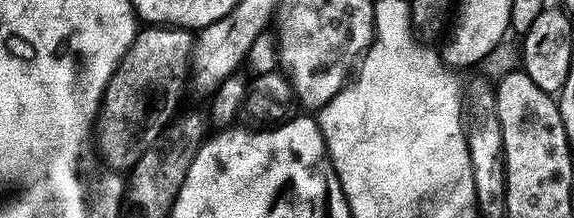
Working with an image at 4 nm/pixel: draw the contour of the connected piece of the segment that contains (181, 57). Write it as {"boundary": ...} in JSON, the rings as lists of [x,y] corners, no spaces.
{"boundary":[[[145,26],[138,31],[131,46],[117,63],[117,69],[105,87],[101,99],[101,111],[97,113],[95,125],[95,148],[100,159],[105,160],[115,170],[128,170],[147,154],[147,150],[159,138],[159,134],[167,127],[173,117],[178,115],[177,103],[185,92],[185,80],[191,76],[191,57],[195,36],[192,31],[172,26]]]}

